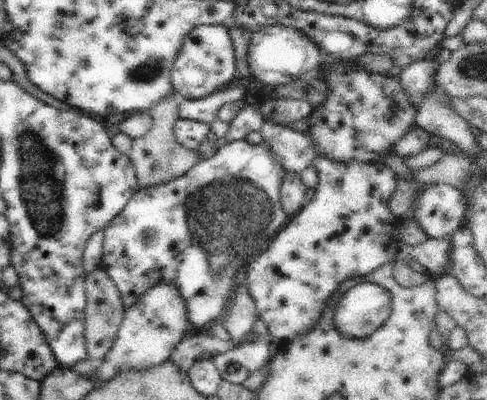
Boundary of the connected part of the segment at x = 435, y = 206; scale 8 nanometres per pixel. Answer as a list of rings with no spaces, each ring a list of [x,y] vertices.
[[[427,185],[412,205],[415,220],[431,238],[453,234],[463,224],[468,204],[465,192],[451,185]]]

